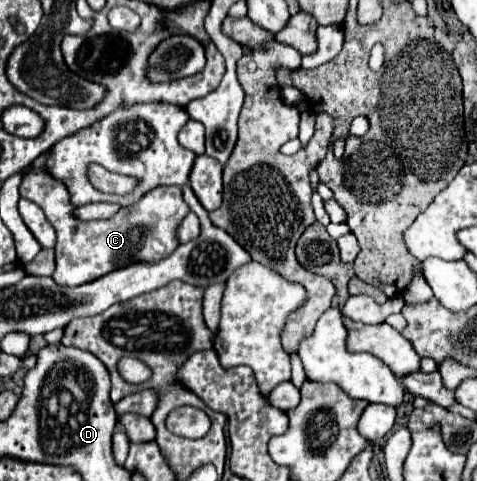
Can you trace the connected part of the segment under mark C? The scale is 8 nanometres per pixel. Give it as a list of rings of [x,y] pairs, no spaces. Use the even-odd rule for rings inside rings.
[[[29,172],[23,174],[23,182],[19,186],[23,198],[35,202],[51,222],[57,232],[55,258],[57,268],[53,272],[53,280],[61,286],[79,286],[91,282],[113,268],[121,268],[131,262],[153,262],[169,256],[177,248],[175,228],[189,214],[189,206],[183,200],[183,192],[179,186],[157,186],[147,192],[135,206],[121,208],[109,220],[93,220],[81,222],[71,216],[71,202],[67,188],[63,182],[55,180],[45,172]]]

